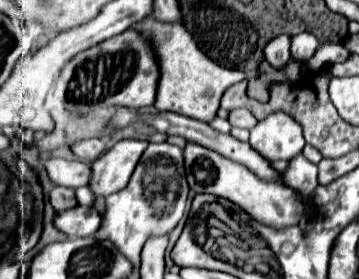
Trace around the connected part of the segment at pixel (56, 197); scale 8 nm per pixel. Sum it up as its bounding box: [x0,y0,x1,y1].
[50,186,78,212]

